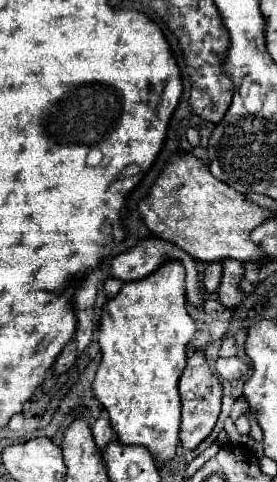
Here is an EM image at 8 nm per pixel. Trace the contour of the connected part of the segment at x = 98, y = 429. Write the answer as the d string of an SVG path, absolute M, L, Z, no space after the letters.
M102 410L100 418L94 422L92 434L94 434L94 440L96 440L96 444L98 444L100 450L114 438L114 430L112 430L112 424L110 424L110 418L108 418L106 410Z

